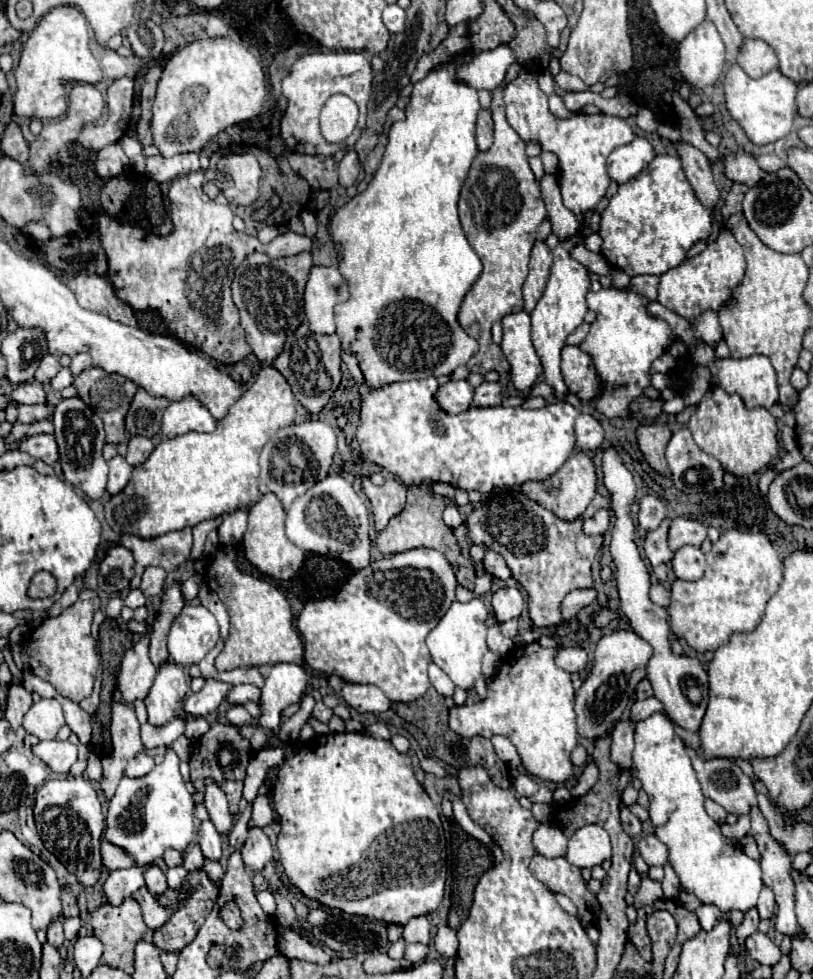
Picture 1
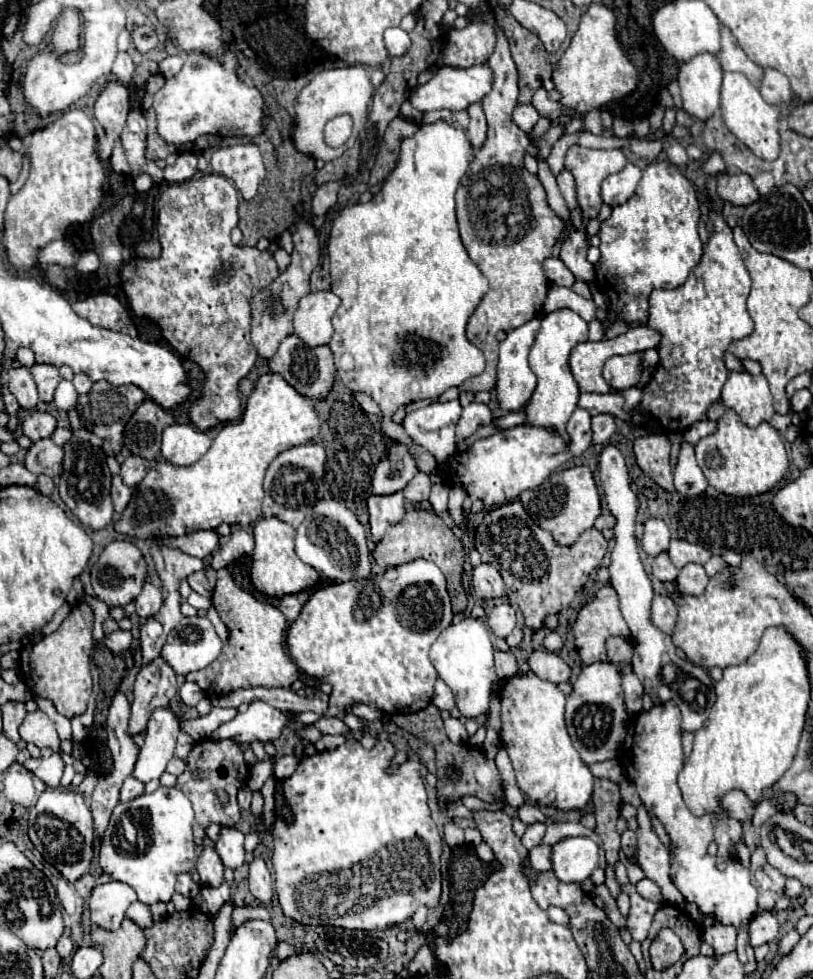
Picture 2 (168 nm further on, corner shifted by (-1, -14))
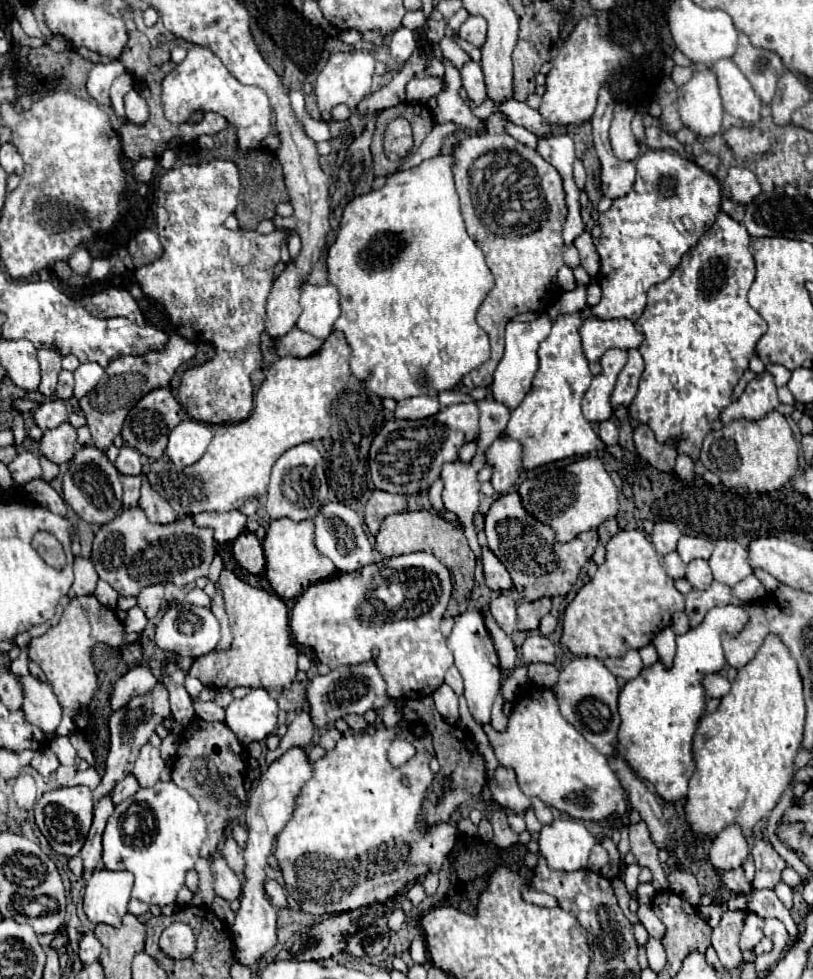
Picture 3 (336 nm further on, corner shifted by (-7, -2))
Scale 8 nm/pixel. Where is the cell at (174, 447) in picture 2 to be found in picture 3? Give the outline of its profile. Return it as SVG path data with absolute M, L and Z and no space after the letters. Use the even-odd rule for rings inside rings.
M183 420L171 430L165 452L177 466L191 466L205 454L211 438L211 426L197 420Z

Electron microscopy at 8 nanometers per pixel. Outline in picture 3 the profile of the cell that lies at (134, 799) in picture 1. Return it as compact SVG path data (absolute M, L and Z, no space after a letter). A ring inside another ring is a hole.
M171 780L157 782L151 788L141 788L135 796L115 806L115 812L109 816L107 828L103 832L103 864L105 870L129 870L135 876L131 896L145 904L157 904L163 908L167 904L173 904L177 892L183 888L185 874L195 866L199 858L199 848L205 840L205 834L207 834L205 818L199 812L199 806L191 798L191 794Z

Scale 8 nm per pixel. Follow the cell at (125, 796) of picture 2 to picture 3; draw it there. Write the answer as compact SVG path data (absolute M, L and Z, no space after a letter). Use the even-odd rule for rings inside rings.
M129 774L125 780L121 780L121 782L115 786L115 790L113 790L113 794L111 794L111 800L113 800L113 804L117 806L119 802L131 798L137 790L139 790L139 784L137 784L135 776Z

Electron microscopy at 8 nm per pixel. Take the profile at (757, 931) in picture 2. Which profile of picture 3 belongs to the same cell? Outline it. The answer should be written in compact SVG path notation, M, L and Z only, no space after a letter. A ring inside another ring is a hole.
M749 914L747 922L741 930L741 938L739 938L739 948L745 950L753 950L757 946L757 942L763 938L763 918L759 918L757 914Z

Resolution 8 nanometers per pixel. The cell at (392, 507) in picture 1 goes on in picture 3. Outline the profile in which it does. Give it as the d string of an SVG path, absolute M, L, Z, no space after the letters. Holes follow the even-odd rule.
M375 490L365 506L365 524L367 524L371 534L377 534L385 516L399 514L405 510L407 510L407 496L387 494L387 492Z

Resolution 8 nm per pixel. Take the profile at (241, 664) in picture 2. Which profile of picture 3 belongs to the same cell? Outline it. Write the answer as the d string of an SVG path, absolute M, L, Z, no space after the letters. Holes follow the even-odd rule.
M223 570L219 586L225 598L225 610L233 630L233 646L227 652L211 652L193 660L189 676L195 676L207 688L265 688L283 692L292 686L297 674L297 646L291 638L289 614L285 602L261 588L241 582L233 572Z

